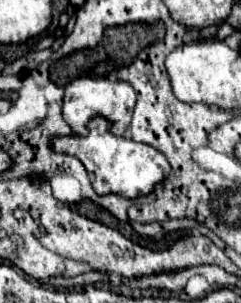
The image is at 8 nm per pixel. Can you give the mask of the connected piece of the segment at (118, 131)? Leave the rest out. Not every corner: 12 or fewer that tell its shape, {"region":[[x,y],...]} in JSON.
{"region":[[78,77],[64,87],[64,121],[86,135],[92,117],[126,135],[136,91],[126,81]]}

